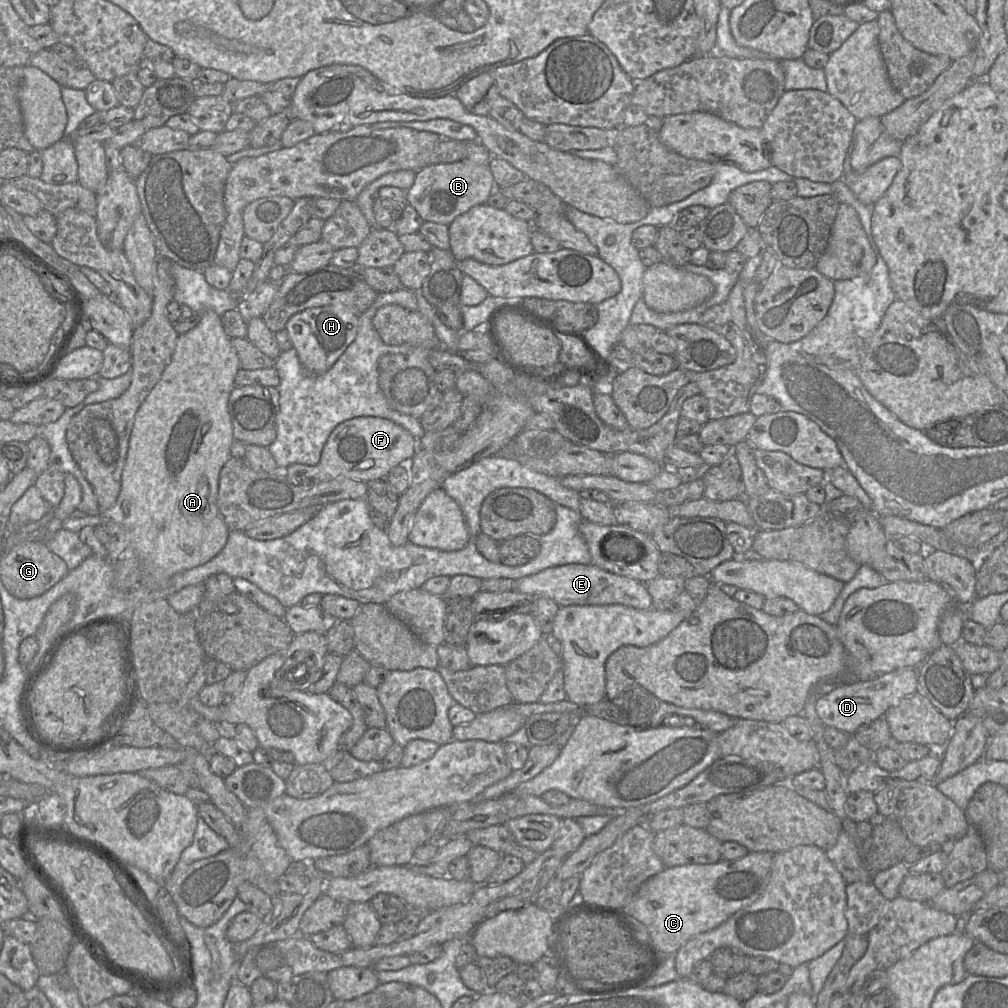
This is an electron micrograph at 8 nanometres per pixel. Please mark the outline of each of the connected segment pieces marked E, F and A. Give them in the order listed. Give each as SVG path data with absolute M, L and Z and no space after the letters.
M566 564L550 567L536 574L515 580L513 590L533 597L545 596L560 607L569 605L623 604L639 610L652 608L652 597L647 585L636 579L620 576L593 564Z
M360 416L348 419L332 430L316 465L292 464L282 471L291 484L299 486L314 485L337 477L368 482L384 479L393 467L408 464L417 450L418 441L394 421Z
M212 310L200 314L199 323L191 330L178 336L176 346L170 364L163 371L159 381L138 409L131 435L125 465L121 477L121 489L114 505L101 511L98 515L104 521L112 520L120 524L129 535L129 552L126 555L134 555L140 565L141 580L140 587L156 592L169 585L170 580L177 573L205 564L224 548L230 530L226 525L217 506L219 488L219 475L224 464L232 457L231 445L233 443L233 426L228 409L230 393L235 387L235 377L240 369L240 362L236 350L231 344L231 339L225 333L221 316Z

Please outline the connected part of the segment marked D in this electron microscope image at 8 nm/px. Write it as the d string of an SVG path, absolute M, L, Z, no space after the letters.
M903 667L892 672L886 673L878 678L864 682L848 682L838 685L829 693L823 695L816 701L816 712L825 726L834 727L849 735L853 735L858 728L866 723L872 722L885 715L886 711L898 705L905 697L917 691L917 670L916 668Z

